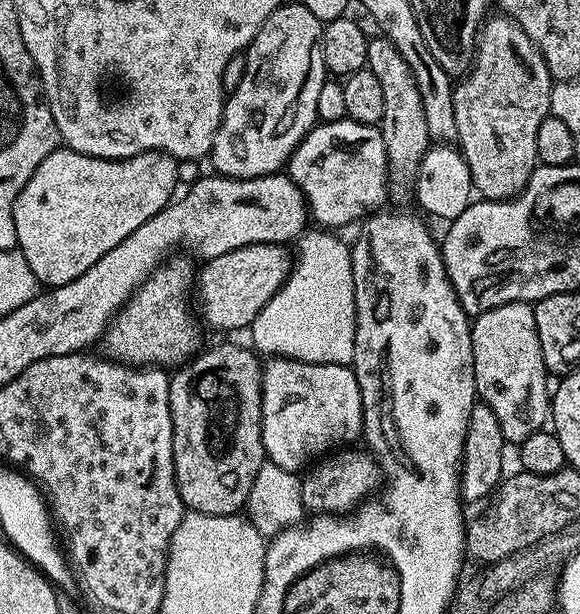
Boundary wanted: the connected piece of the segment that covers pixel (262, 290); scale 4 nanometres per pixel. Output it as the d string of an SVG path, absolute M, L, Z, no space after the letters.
M255 243L227 251L227 255L210 257L195 277L195 293L201 296L199 313L204 324L213 329L245 329L252 326L255 315L285 285L295 261L285 245Z

